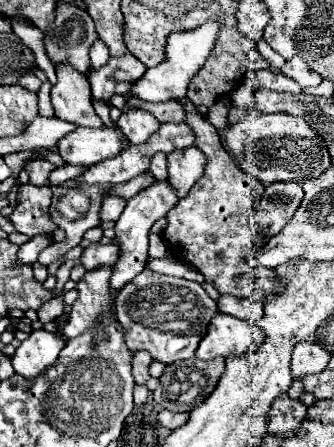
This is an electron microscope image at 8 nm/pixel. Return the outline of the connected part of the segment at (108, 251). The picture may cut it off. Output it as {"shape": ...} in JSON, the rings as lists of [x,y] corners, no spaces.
{"shape":[[[90,244],[90,246],[86,246],[86,250],[82,254],[82,264],[86,266],[86,270],[96,270],[102,266],[114,268],[118,258],[120,258],[120,248],[116,244],[106,244],[106,246]]]}

